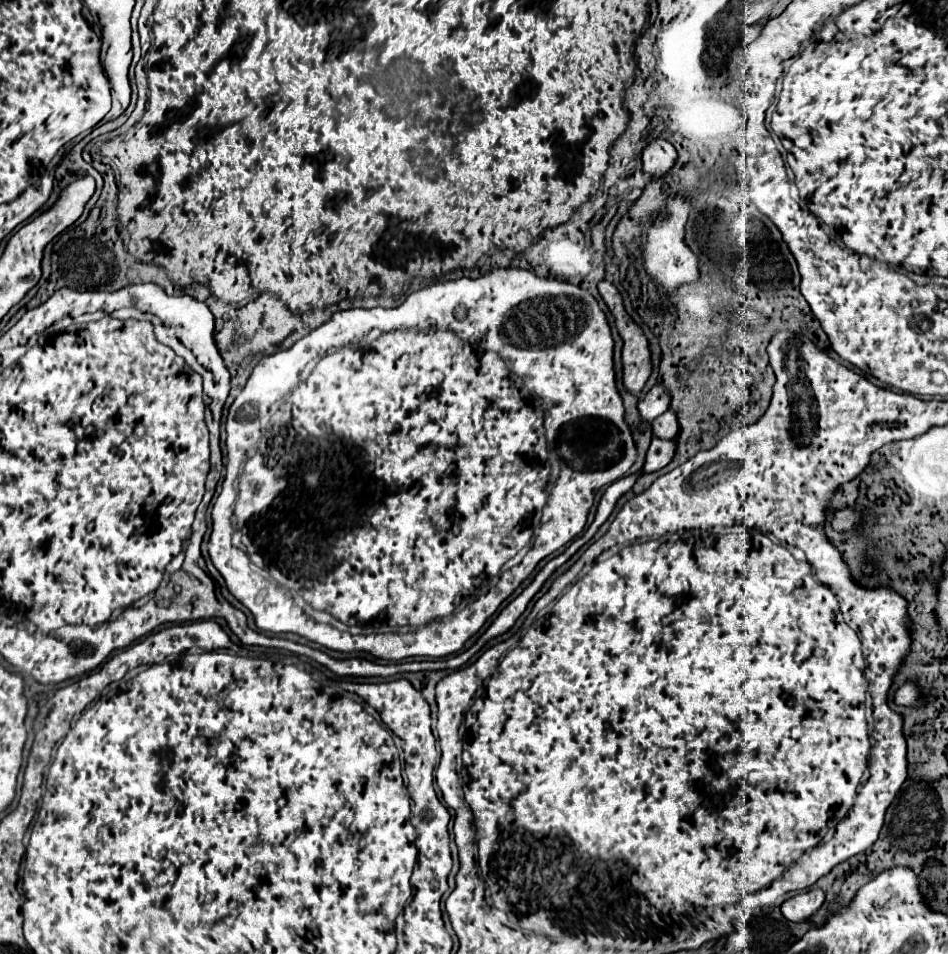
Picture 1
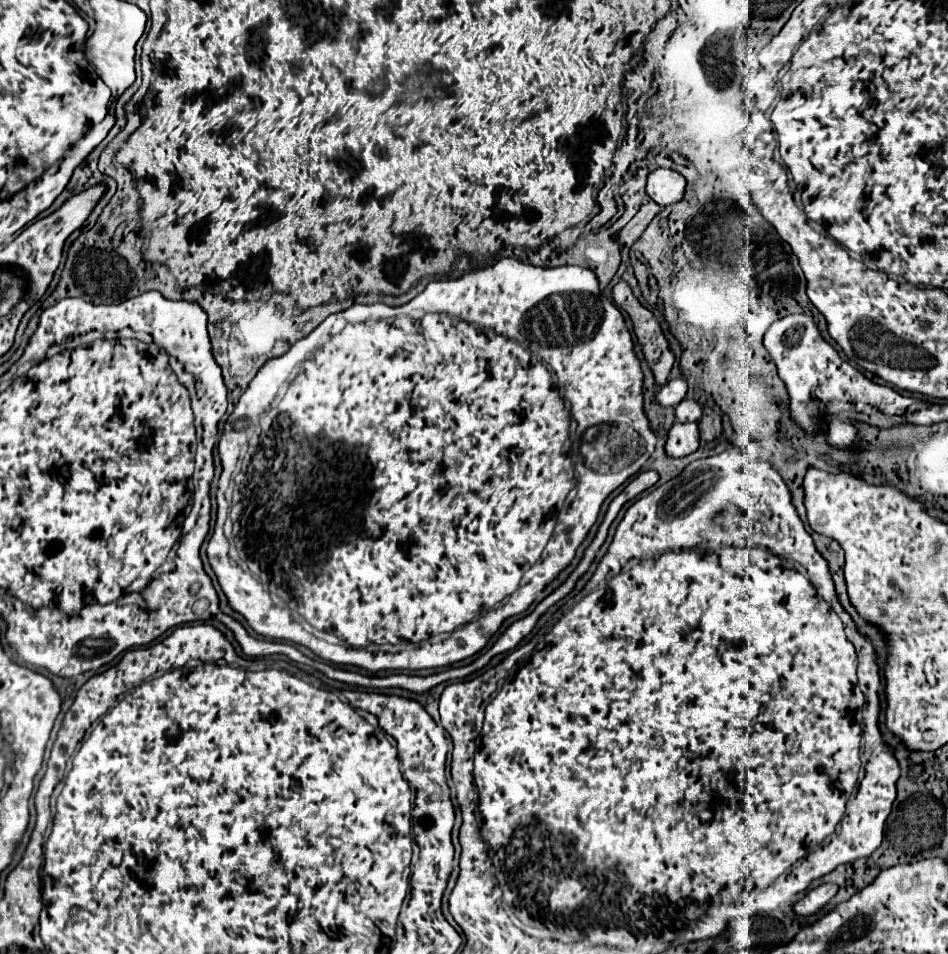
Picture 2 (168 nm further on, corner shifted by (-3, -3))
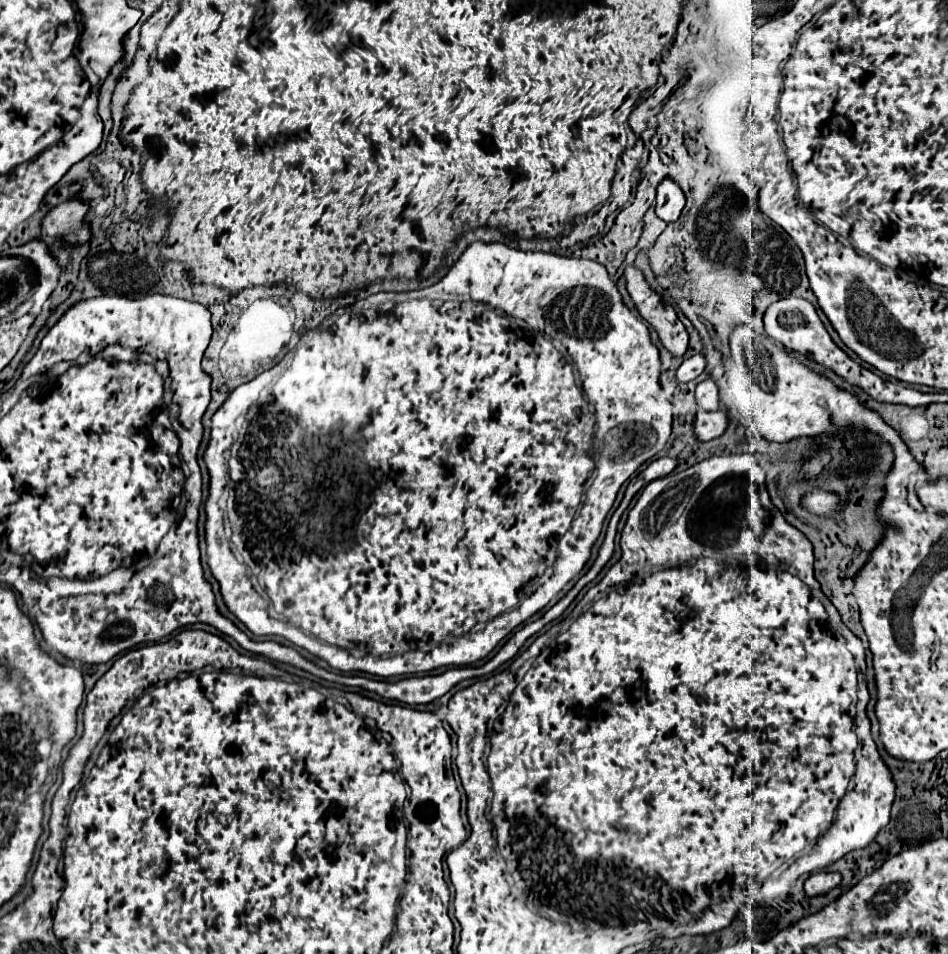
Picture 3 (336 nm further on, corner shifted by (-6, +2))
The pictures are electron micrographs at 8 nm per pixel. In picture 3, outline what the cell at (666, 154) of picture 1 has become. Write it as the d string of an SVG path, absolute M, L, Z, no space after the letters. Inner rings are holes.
M665 178L657 186L657 198L655 198L657 216L665 222L673 222L675 218L679 218L683 206L685 206L683 190L679 188L677 182L673 182L671 178Z

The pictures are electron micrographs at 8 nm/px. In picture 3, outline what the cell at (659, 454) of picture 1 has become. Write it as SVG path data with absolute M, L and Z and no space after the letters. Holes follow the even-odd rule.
M723 410L715 412L697 412L693 420L693 434L697 440L707 442L721 436L727 428L727 414Z

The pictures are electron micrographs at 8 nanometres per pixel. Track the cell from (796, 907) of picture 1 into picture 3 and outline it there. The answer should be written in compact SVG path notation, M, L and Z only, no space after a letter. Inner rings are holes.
M817 872L817 874L811 874L805 880L805 894L809 898L819 896L819 894L827 894L835 886L839 886L839 882L841 882L841 874L837 874L837 872Z

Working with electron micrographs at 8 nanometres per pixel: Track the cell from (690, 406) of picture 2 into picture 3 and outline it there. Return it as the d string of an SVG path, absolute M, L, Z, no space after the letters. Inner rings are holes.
M707 378L703 382L697 384L697 390L695 390L695 400L697 400L697 406L701 410L717 410L719 408L719 396L717 396L717 384Z

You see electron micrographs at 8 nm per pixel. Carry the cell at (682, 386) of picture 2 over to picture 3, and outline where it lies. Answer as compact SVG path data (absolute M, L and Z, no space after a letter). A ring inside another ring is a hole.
M695 354L695 356L691 356L691 358L685 358L683 360L683 364L679 366L679 370L677 370L677 382L691 382L691 380L695 380L701 372L705 370L705 358L703 358L703 354Z

